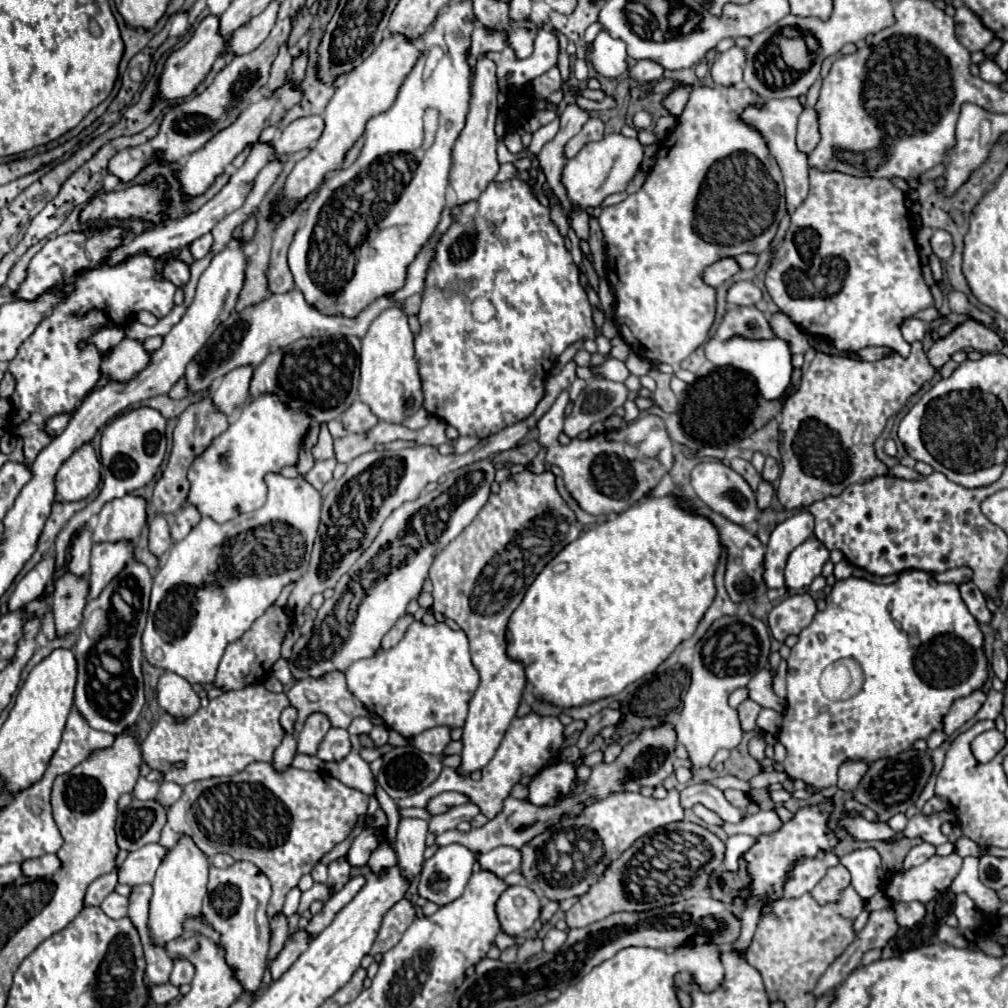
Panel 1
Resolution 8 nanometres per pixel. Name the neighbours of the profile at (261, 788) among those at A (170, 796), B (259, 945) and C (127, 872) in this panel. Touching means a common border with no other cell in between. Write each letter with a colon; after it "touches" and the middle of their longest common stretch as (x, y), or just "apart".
A: touches (177, 799)
B: touches (266, 877)
C: touches (162, 845)

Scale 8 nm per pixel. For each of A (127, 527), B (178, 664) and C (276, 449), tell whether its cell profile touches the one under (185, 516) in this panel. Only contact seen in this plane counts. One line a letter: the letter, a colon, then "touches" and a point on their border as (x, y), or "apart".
A: apart
B: touches (189, 531)
C: touches (195, 507)

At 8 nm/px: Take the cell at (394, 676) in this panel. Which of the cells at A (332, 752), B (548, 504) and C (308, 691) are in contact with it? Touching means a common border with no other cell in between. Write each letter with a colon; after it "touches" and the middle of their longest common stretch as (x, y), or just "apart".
A: apart
B: touches (476, 671)
C: touches (354, 695)

